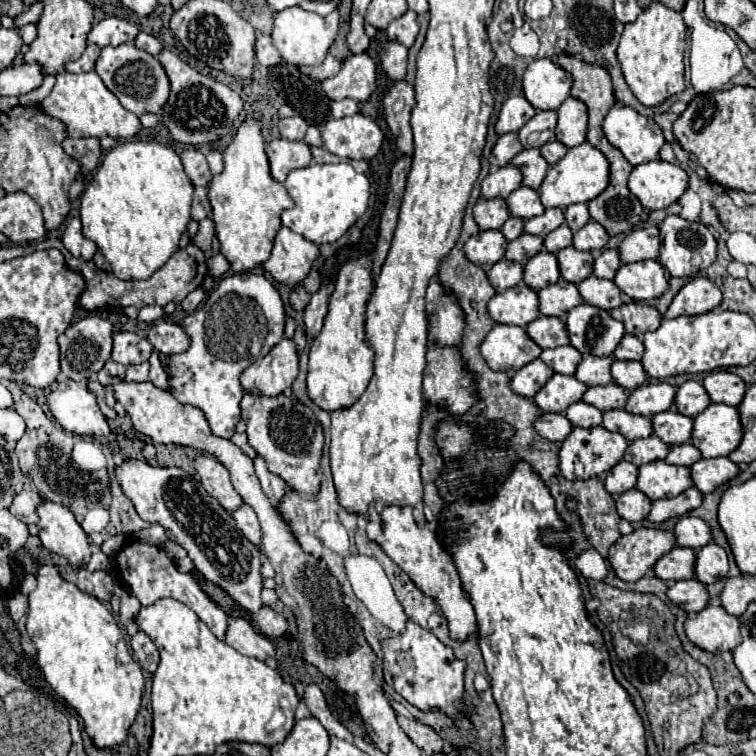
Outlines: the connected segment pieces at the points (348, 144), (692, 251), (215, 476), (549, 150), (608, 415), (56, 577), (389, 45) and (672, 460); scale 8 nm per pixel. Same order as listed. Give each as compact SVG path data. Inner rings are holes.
M346 116L340 120L328 120L320 126L324 148L332 154L348 160L370 160L382 146L382 132L378 124L362 116Z
M666 216L660 224L660 258L658 262L670 272L670 276L696 276L716 260L718 242L708 226L702 222L688 222L680 216Z
M198 456L194 460L194 466L196 466L196 470L198 470L200 478L202 478L202 486L206 488L206 492L210 496L214 496L224 510L234 512L234 510L238 510L242 506L242 498L232 488L228 470L216 458Z
M550 140L550 142L546 142L546 144L540 148L540 152L544 154L544 158L546 158L548 164L556 164L558 160L562 160L562 158L566 156L568 148L566 148L562 142L558 142L558 140Z
M606 410L604 412L604 422L602 426L610 432L620 432L624 438L638 440L638 438L648 438L652 434L652 422L646 416L636 416L626 410Z
M40 562L36 578L38 578L38 586L28 596L30 610L28 610L26 630L38 648L38 666L46 682L50 684L50 688L60 698L64 698L68 706L72 706L78 712L78 716L82 718L84 730L96 748L120 746L128 738L128 730L134 724L140 708L140 700L144 692L142 668L128 654L128 646L118 628L118 622L102 602L80 592L70 582L64 582L60 578L58 566L52 566L48 562Z
M386 42L380 50L380 64L390 80L404 80L408 48L400 42Z
M686 442L686 444L672 446L668 456L666 456L666 462L668 464L676 464L676 466L692 466L700 458L702 458L700 450L692 442Z

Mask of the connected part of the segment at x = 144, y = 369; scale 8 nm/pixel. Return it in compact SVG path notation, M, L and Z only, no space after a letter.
M148 362L140 364L140 366L128 366L126 368L126 382L144 382L148 380Z

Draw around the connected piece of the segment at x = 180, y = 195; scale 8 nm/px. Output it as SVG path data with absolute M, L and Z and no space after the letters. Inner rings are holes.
M122 142L104 154L102 166L82 194L80 220L84 236L98 244L98 250L120 280L146 280L176 252L180 236L190 222L192 192L194 186L184 174L180 156L172 148L156 142Z

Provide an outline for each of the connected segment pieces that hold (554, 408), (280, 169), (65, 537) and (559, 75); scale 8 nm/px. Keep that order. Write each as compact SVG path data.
M554 374L546 382L546 386L534 396L534 402L542 412L564 412L570 404L582 400L586 388L588 386L574 376Z
M274 138L266 144L266 156L270 162L270 174L274 180L284 182L290 170L306 168L312 162L310 146L304 142L292 142L284 138Z
M42 502L38 506L38 516L38 538L42 546L58 556L64 556L70 566L84 566L90 558L90 542L74 514L62 504Z
M538 58L524 72L524 96L536 110L556 110L572 88L572 76L550 58Z

